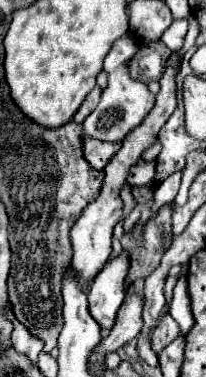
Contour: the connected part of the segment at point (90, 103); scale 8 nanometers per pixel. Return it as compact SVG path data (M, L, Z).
M97 85L95 89L91 89L91 93L85 97L85 101L83 101L83 105L79 107L79 111L75 113L75 117L73 117L73 121L77 121L77 123L83 123L85 121L85 117L97 107L97 103L99 103L99 97L101 97L101 87Z

